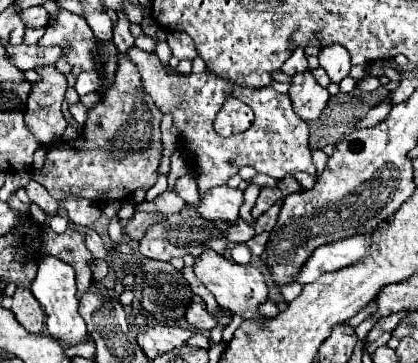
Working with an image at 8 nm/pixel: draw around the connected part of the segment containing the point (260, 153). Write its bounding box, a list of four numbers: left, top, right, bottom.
[127,47,315,193]

